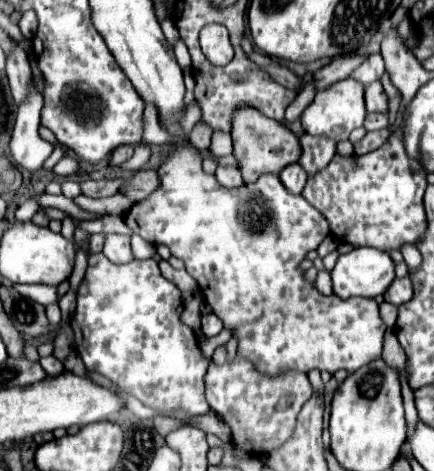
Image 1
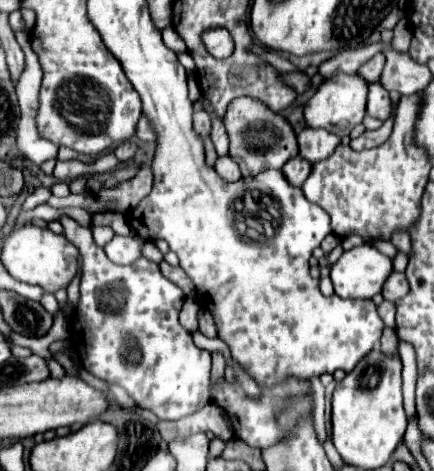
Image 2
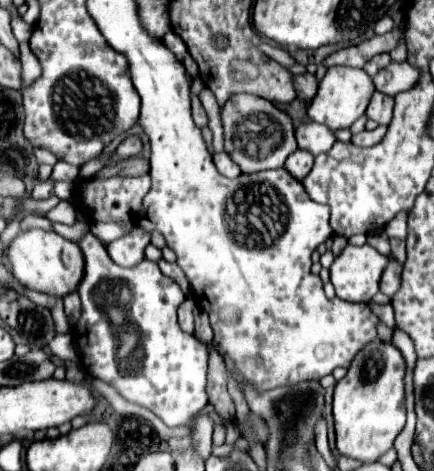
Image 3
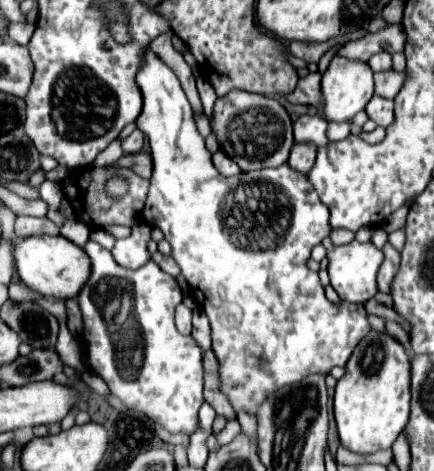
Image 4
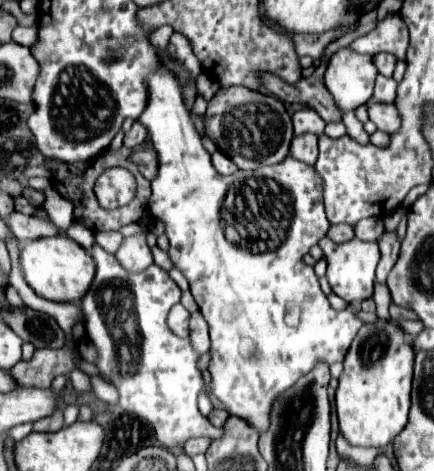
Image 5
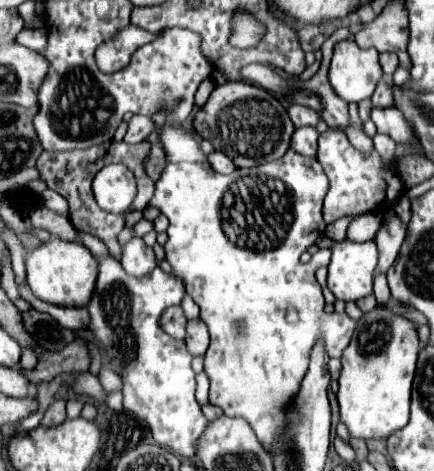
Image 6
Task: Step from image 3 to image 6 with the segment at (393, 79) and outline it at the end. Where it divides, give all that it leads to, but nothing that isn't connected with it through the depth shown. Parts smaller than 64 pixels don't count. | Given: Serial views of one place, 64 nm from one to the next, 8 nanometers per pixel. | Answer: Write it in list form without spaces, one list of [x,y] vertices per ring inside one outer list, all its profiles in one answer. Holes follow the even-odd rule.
[[[380,80],[376,84],[376,90],[372,94],[372,104],[374,106],[380,106],[380,108],[386,108],[386,106],[392,106],[394,104],[394,96],[392,96],[392,86],[384,80]]]

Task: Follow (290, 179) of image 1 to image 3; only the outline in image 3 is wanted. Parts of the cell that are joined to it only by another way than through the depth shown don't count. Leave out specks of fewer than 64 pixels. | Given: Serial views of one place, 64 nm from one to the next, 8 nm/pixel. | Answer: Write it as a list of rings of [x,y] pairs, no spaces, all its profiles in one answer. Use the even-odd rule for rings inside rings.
[[[296,150],[284,164],[284,168],[296,178],[296,180],[304,180],[308,176],[308,172],[312,170],[312,164],[314,164],[314,158],[304,152],[304,150]]]

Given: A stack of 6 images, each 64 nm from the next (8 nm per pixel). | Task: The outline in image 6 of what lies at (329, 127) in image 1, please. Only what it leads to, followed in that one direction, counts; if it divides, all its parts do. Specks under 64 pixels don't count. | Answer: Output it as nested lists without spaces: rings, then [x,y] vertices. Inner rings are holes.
[[[342,40],[334,48],[328,80],[332,90],[346,102],[362,102],[372,96],[382,76],[378,52],[374,48],[360,50],[354,40]]]

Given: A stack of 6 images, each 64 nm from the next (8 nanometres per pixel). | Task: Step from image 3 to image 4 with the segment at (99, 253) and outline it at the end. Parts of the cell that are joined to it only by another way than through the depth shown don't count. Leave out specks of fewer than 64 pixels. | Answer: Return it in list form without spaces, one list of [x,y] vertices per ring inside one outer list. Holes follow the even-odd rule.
[[[94,240],[86,242],[84,252],[92,262],[92,272],[78,294],[78,304],[84,318],[82,338],[86,342],[86,358],[90,370],[98,374],[108,384],[110,392],[116,394],[128,408],[146,414],[148,418],[162,424],[168,432],[192,434],[198,424],[198,410],[204,404],[204,350],[200,350],[192,336],[180,334],[174,324],[174,310],[182,302],[182,290],[178,282],[170,274],[164,274],[154,260],[138,270],[122,268],[114,262],[112,254]],[[128,320],[138,322],[134,326],[140,328],[140,332],[130,332],[132,324],[128,324]]]

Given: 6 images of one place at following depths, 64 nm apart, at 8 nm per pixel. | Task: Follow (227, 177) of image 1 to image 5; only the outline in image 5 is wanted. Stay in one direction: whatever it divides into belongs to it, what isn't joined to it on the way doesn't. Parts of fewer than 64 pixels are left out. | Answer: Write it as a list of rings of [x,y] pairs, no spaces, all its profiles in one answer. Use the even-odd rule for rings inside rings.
[[[214,152],[212,154],[212,164],[214,164],[214,168],[222,174],[222,176],[228,176],[228,174],[234,174],[238,168],[236,168],[236,164],[232,164],[232,160],[228,160],[222,152]]]

